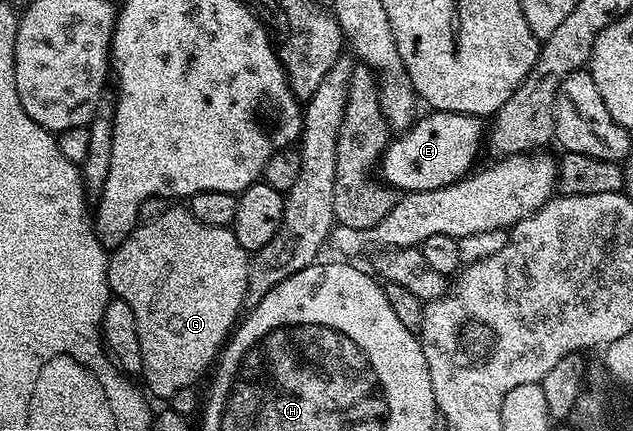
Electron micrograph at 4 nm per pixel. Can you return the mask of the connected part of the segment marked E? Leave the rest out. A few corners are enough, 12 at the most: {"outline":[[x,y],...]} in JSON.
{"outline":[[436,110],[383,151],[399,192],[466,178],[485,146],[482,117]]}

